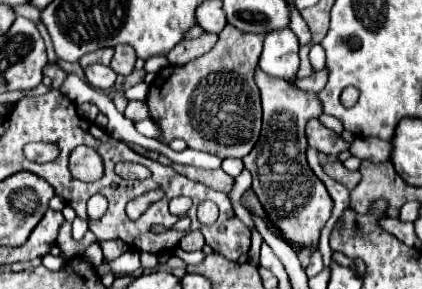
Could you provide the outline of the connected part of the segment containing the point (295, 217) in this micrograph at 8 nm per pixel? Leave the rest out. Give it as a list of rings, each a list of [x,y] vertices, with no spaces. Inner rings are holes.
[[[260,68],[254,70],[256,86],[260,88],[264,122],[262,134],[254,150],[244,158],[244,166],[250,170],[254,182],[252,190],[256,192],[260,204],[264,206],[268,220],[278,228],[280,238],[288,246],[300,246],[300,252],[306,248],[318,248],[320,232],[332,214],[332,198],[328,196],[324,184],[314,176],[306,162],[306,134],[304,126],[310,118],[318,118],[322,106],[312,92],[296,90],[282,78],[272,78]]]

